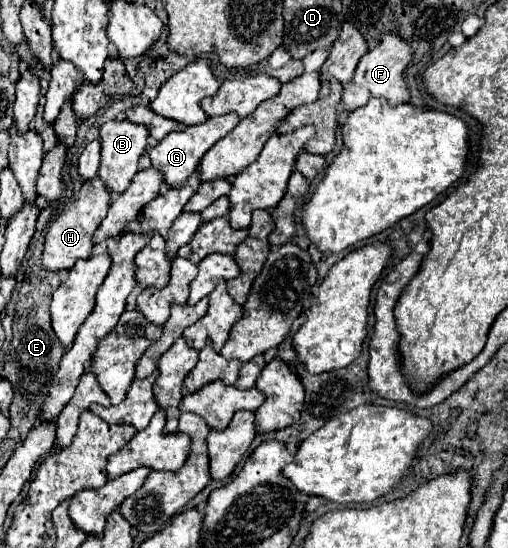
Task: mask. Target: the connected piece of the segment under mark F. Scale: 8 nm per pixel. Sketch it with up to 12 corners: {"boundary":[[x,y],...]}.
{"boundary":[[395,34],[363,54],[343,84],[343,110],[371,96],[409,100],[405,68],[413,50]]}

